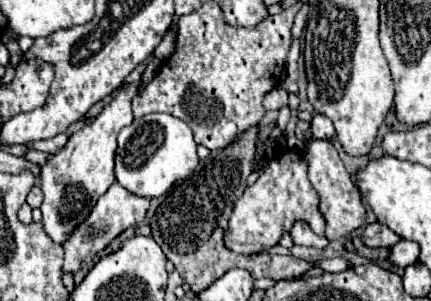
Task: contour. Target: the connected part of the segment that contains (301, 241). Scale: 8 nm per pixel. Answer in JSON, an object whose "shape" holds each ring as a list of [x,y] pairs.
{"shape":[[[294,223],[290,235],[292,235],[294,245],[308,245],[308,247],[316,247],[316,249],[322,249],[326,245],[326,239],[314,235],[314,231],[310,231],[310,227],[306,223]]]}

